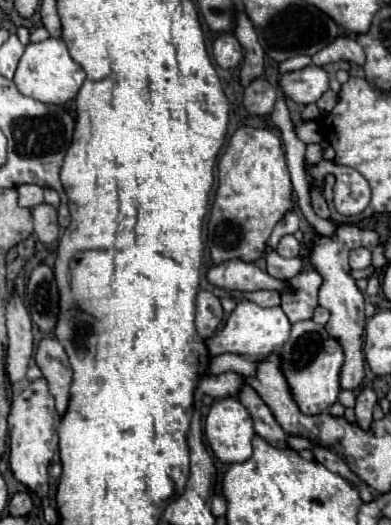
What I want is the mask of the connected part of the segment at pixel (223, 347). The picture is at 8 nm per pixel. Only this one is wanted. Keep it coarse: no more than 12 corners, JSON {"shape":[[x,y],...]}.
{"shape":[[242,300],[214,338],[214,356],[264,358],[288,340],[280,306]]}

